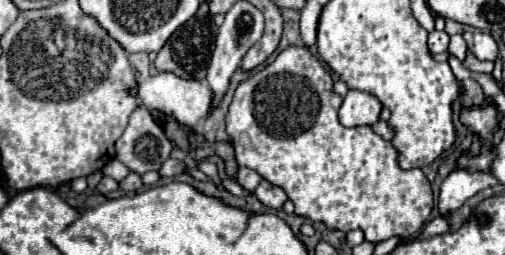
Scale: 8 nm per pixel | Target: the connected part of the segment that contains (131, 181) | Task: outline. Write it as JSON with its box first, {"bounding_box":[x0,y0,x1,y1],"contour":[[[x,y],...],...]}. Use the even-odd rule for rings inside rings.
{"bounding_box":[120,173,144,191],"contour":[[[130,173],[126,179],[122,179],[120,181],[120,189],[124,189],[124,191],[140,191],[144,185],[142,185],[142,179],[140,179],[140,175],[138,173]]]}

